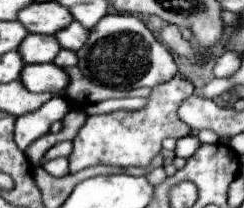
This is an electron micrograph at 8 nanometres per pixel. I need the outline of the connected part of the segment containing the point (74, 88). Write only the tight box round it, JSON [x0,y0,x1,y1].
[59,66,151,110]

